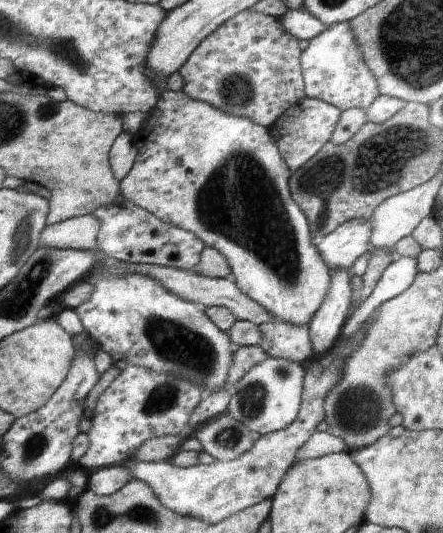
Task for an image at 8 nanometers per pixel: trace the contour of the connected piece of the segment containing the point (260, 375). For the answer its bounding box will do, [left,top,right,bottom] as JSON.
[226,357,306,435]

